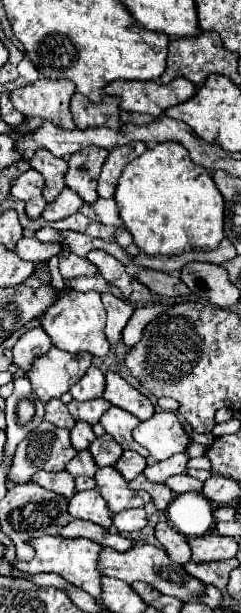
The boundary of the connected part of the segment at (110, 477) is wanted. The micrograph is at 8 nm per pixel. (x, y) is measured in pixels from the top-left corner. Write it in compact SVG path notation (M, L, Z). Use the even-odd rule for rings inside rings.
M113 466L99 468L95 474L95 482L97 482L97 490L107 500L111 512L115 514L127 508L145 506L151 500L151 496L145 490L129 488L125 478Z

